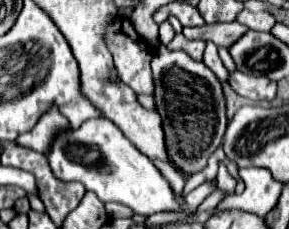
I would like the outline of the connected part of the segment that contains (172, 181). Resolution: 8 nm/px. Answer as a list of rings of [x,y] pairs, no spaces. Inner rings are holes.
[[[155,160],[153,163],[159,169],[161,174],[167,179],[172,190],[179,194],[178,202],[180,204],[184,204],[184,198],[180,195],[186,182],[183,177],[168,163],[159,160]]]

